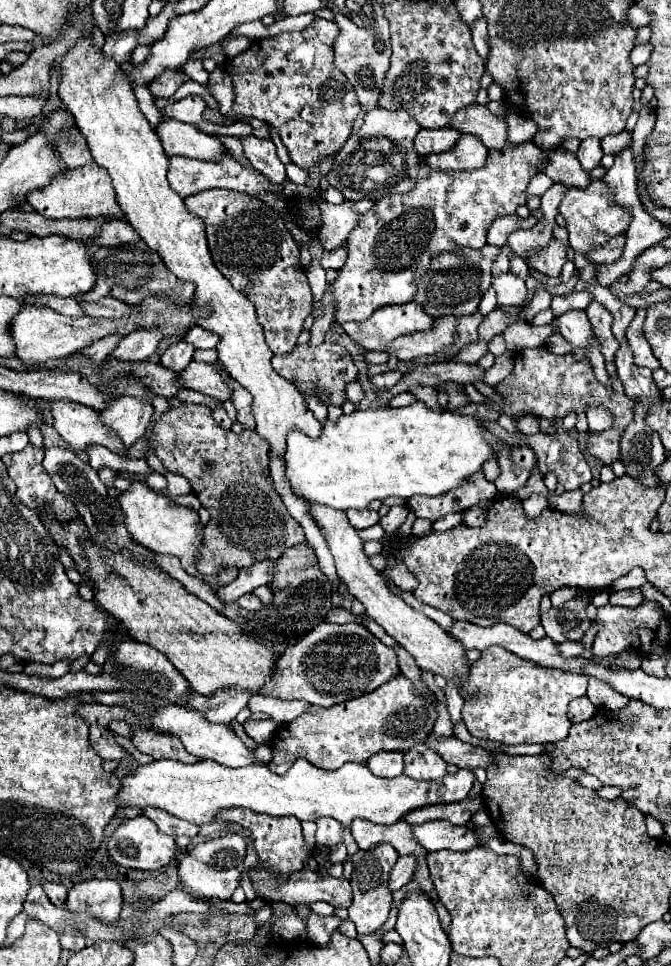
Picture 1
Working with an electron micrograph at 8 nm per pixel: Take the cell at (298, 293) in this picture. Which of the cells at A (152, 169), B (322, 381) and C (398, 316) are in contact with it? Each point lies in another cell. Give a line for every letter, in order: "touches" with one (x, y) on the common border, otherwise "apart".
A: touches (226, 277)
B: touches (286, 352)
C: apart

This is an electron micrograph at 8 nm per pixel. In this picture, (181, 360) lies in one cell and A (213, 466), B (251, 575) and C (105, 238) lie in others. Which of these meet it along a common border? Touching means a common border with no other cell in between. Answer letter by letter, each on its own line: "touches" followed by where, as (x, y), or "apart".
A: apart
B: apart
C: apart

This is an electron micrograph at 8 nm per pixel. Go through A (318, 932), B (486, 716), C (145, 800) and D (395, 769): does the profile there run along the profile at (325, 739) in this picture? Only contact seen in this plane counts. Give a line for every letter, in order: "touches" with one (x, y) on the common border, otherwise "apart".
A: apart
B: apart
C: touches (312, 765)
D: touches (383, 751)

